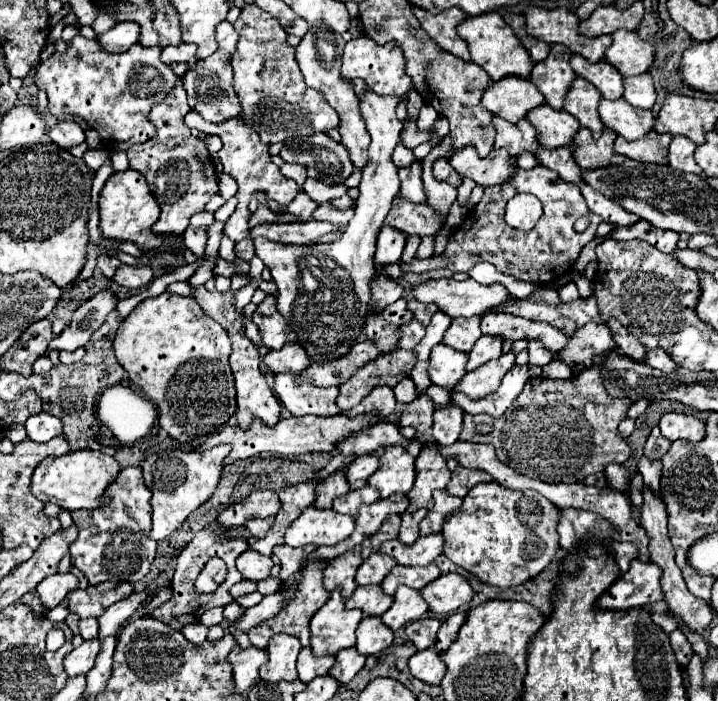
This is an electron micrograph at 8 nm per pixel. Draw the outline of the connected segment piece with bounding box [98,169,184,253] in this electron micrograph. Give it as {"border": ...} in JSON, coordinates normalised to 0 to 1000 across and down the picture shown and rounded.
{"border":[[[178,241],[173,247],[159,247],[148,258],[136,292],[139,292],[139,330],[142,330],[142,338],[156,341],[156,344],[184,344],[198,361],[228,355],[228,350],[231,350],[231,361],[251,361],[256,355],[256,347],[251,341],[242,341],[242,355],[240,355],[240,344],[234,338],[228,341],[226,335],[217,335],[212,330],[212,321],[223,310],[223,292],[212,281],[203,255],[192,244]]]}

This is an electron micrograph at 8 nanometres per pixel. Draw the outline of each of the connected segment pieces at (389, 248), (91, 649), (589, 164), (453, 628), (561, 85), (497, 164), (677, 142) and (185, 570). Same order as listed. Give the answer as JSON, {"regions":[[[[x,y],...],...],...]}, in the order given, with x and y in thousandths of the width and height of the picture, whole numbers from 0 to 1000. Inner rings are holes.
{"regions":[[[[535,321],[526,332],[526,350],[524,350],[524,364],[521,364],[524,378],[554,375],[563,347],[565,347],[565,335],[560,330]]],[[[125,912],[117,914],[111,923],[106,923],[100,932],[92,934],[89,940],[89,951],[95,963],[111,963],[111,960],[123,960],[131,946],[134,946],[134,934],[139,929],[139,914],[136,912]]],[[[808,184],[799,201],[799,224],[811,241],[830,241],[830,238],[847,238],[847,235],[864,235],[872,230],[869,221],[861,221],[855,215],[855,198],[861,193],[844,184],[833,201],[825,198],[822,184]]],[[[632,874],[632,877],[627,877],[627,880],[613,892],[613,897],[610,897],[610,912],[607,912],[607,920],[604,920],[613,934],[618,934],[621,926],[635,914],[638,900],[641,900],[641,894],[646,892],[646,886],[649,886],[649,874]]],[[[769,64],[763,84],[747,90],[741,98],[738,116],[755,130],[760,147],[774,158],[786,155],[786,138],[802,113],[802,104],[794,96],[794,81],[797,73],[791,67]]],[[[652,207],[652,213],[632,215],[627,224],[627,235],[643,250],[660,255],[671,267],[699,264],[716,252],[719,230],[705,213],[688,213],[680,224],[663,224],[663,215]]],[[[942,193],[933,207],[933,224],[930,224],[933,238],[955,247],[978,247],[978,241],[967,230],[967,215],[969,215],[969,207],[964,201],[958,201],[950,193]]],[[[295,746],[287,749],[281,757],[276,757],[276,760],[270,763],[270,769],[259,777],[259,783],[248,792],[245,817],[242,817],[242,826],[240,826],[240,846],[242,846],[240,857],[234,857],[234,863],[223,863],[220,869],[203,874],[203,880],[220,883],[220,886],[231,889],[237,897],[253,900],[259,892],[276,889],[276,886],[279,886],[279,877],[287,874],[290,869],[312,866],[312,863],[318,863],[318,860],[326,857],[326,852],[320,849],[320,837],[329,835],[331,829],[337,829],[337,820],[329,815],[326,800],[329,800],[329,795],[331,795],[337,786],[345,783],[345,777],[340,777],[340,772],[312,772],[312,760],[295,760],[292,755],[295,755]],[[301,792],[304,792],[306,797],[312,797],[315,806],[318,806],[318,829],[315,829],[301,846],[295,846],[295,849],[276,849],[276,846],[270,843],[270,829],[273,829],[276,817],[281,815],[281,809],[287,806],[287,800],[290,800],[292,795],[301,795]]]]}

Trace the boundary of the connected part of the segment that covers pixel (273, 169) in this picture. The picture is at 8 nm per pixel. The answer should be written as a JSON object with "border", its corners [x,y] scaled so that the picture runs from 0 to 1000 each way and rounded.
{"border":[[[262,161],[259,164],[259,178],[265,184],[281,184],[284,193],[304,193],[309,198],[309,213],[304,218],[306,224],[306,233],[312,235],[312,247],[323,250],[331,261],[331,295],[329,301],[320,307],[320,312],[315,315],[312,321],[312,335],[318,335],[323,344],[337,344],[348,335],[348,321],[345,321],[345,312],[348,312],[348,301],[345,301],[345,290],[348,290],[348,281],[351,275],[357,272],[368,272],[373,281],[379,281],[382,287],[387,287],[390,292],[401,292],[418,272],[418,267],[398,255],[390,241],[376,230],[376,218],[373,218],[373,207],[362,201],[359,190],[345,181],[337,170],[326,170],[326,173],[312,173],[312,175],[287,175],[279,164],[273,161]]]}

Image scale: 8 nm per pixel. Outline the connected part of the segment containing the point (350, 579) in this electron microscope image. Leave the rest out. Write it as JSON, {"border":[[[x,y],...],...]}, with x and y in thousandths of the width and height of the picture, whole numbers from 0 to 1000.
{"border":[[[501,780],[474,792],[474,795],[465,795],[454,815],[451,815],[451,837],[454,843],[462,843],[468,837],[476,837],[476,846],[479,846],[479,854],[487,852],[496,840],[496,832],[493,832],[493,820],[499,815],[504,803],[504,792],[501,792]]]}

